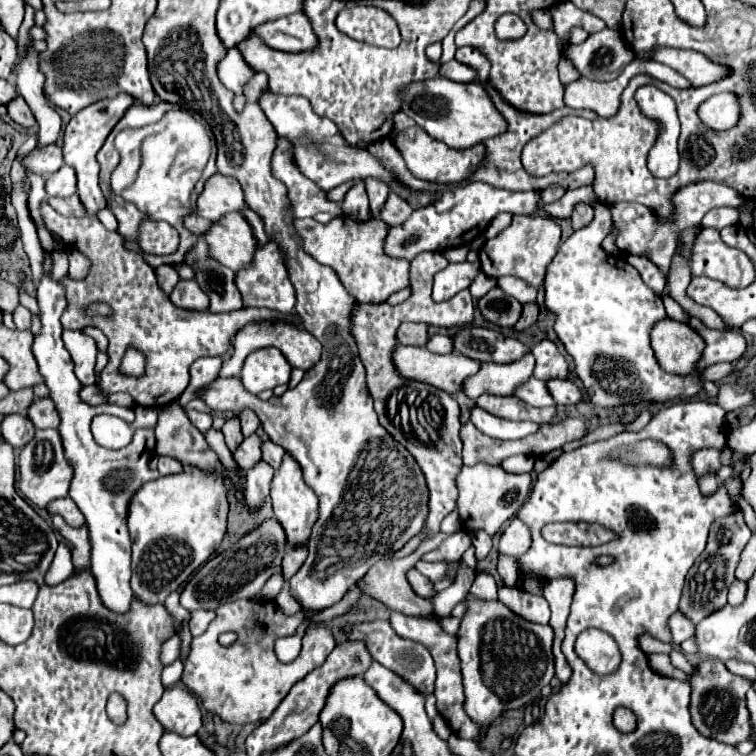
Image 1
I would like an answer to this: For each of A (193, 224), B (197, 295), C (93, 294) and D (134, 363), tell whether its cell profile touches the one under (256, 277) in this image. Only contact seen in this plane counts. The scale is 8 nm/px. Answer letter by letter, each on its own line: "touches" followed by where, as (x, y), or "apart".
A: apart
B: apart
C: touches (268, 309)
D: apart

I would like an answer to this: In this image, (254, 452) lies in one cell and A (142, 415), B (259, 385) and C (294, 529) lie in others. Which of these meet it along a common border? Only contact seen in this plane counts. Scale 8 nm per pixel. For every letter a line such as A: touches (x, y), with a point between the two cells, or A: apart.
A: apart
B: apart
C: apart

